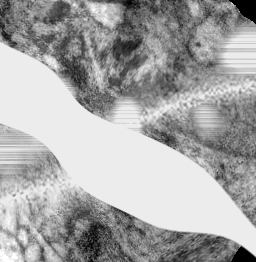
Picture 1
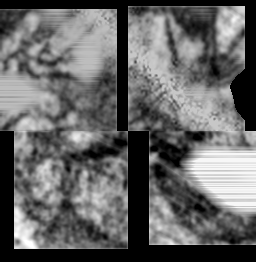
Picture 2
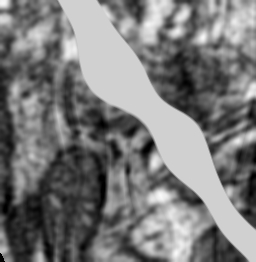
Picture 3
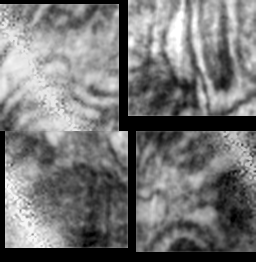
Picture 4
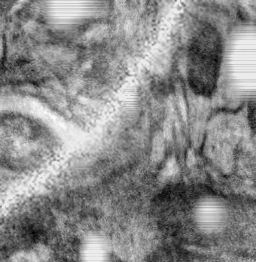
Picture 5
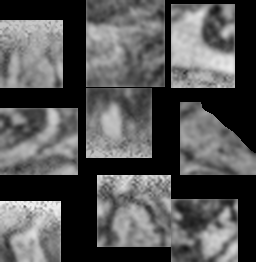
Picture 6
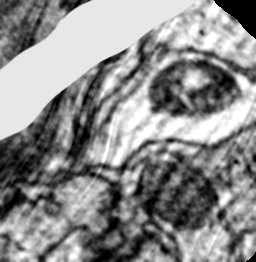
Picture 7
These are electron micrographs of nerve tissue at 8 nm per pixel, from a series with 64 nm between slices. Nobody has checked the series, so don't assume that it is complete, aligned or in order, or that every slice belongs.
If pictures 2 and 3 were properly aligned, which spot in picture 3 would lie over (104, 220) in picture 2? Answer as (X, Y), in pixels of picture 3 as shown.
(21, 112)

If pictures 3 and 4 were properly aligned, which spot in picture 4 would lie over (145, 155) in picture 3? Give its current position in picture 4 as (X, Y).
(186, 102)

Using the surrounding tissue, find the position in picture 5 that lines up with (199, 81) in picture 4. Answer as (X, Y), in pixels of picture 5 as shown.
(178, 86)

